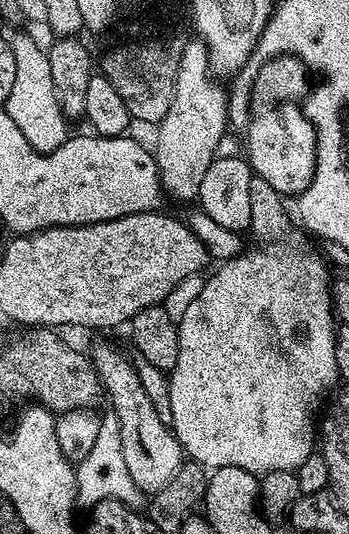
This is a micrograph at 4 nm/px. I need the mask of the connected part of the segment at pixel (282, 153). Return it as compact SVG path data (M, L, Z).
M279 55L268 60L253 79L254 88L249 101L251 114L248 128L244 132L245 147L249 150L247 158L254 176L267 181L267 185L271 185L271 189L275 189L282 197L296 197L306 191L311 185L313 174L317 171L317 130L298 104L296 107L295 104L289 103L292 99L304 100L309 94L311 82L309 83L308 74L310 75L310 72L297 56Z

